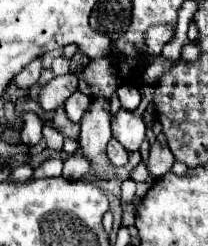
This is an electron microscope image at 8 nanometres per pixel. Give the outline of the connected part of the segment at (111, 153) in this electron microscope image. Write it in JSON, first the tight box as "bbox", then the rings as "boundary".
{"bbox":[108,143,128,165],"boundary":[[[108,143],[108,159],[112,161],[112,165],[126,165],[128,153],[120,143]]]}

